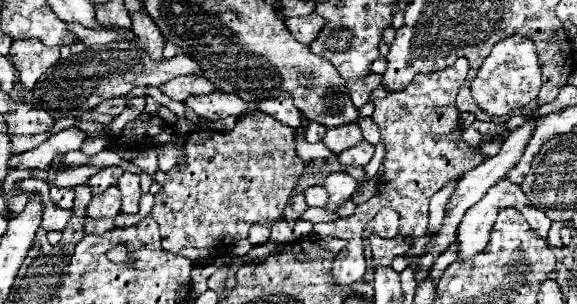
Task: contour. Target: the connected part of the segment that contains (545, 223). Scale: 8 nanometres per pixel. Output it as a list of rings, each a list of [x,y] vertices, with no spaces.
[[[500,180],[494,188],[490,188],[486,192],[486,196],[478,204],[474,204],[474,208],[468,208],[466,210],[466,216],[462,218],[462,222],[458,226],[458,238],[456,238],[456,242],[458,242],[458,262],[466,262],[466,260],[470,260],[472,256],[476,256],[478,252],[482,252],[486,248],[488,234],[490,234],[490,230],[492,230],[492,226],[496,222],[498,212],[504,210],[504,208],[508,208],[508,206],[516,208],[518,212],[522,212],[522,216],[526,216],[528,224],[540,234],[540,238],[548,238],[548,230],[550,230],[552,220],[544,212],[540,212],[538,208],[534,208],[528,202],[528,198],[520,190],[520,186],[514,186],[510,180]]]

